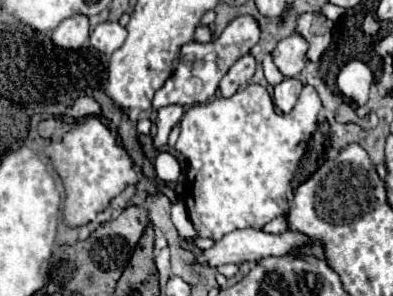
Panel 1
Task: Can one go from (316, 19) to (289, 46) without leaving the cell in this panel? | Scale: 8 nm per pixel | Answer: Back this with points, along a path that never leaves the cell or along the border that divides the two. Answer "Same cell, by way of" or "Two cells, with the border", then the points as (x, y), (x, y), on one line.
Two cells, with the border (295, 32), (297, 34), (300, 34), (309, 43), (307, 60)

